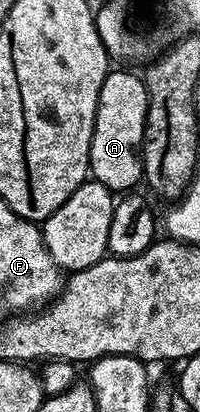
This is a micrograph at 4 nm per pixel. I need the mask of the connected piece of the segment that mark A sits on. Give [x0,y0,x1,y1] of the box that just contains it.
[90,68,150,192]

